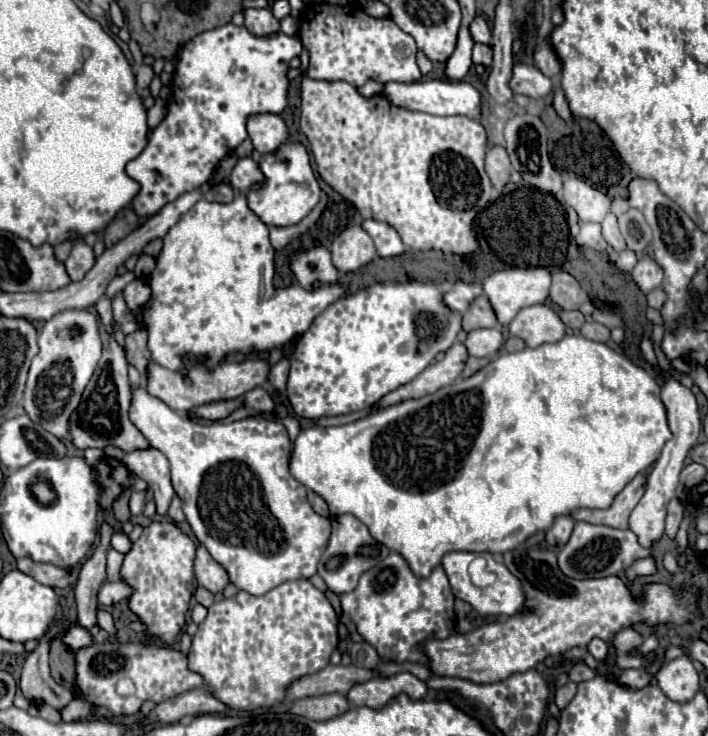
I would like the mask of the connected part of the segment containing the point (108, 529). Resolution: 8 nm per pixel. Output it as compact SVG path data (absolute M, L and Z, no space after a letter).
M103 522L101 524L101 542L95 548L93 556L81 566L79 582L75 586L75 600L79 610L79 624L83 628L91 628L97 624L95 608L97 608L97 592L105 582L105 558L109 550L109 540L113 536L113 526Z

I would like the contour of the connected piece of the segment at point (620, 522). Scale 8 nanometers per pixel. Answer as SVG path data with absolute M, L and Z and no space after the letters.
M639 474L615 498L611 508L605 508L605 510L581 508L581 510L575 510L571 516L575 520L583 520L583 522L591 522L591 524L607 524L607 526L613 526L613 528L629 528L629 514L633 512L633 508L639 504L641 496L645 494L645 482L647 482L647 474Z

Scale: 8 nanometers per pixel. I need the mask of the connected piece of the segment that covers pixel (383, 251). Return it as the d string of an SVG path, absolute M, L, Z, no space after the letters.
M365 220L363 228L369 232L369 236L375 242L377 254L381 258L391 258L391 256L399 256L405 252L405 244L401 240L401 236L397 234L395 228L391 228L387 222L377 222L377 220Z

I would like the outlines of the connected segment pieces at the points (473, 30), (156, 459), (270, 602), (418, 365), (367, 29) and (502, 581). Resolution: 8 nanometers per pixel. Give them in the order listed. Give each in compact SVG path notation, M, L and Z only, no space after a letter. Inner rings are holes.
M481 16L473 18L473 22L469 24L469 34L471 34L473 42L483 42L483 44L491 42L491 30Z
M149 448L143 452L129 452L121 458L121 462L133 476L137 476L149 484L149 488L153 490L157 514L165 516L167 508L171 504L171 498L175 496L173 486L171 486L167 458L161 452L157 452L155 448Z
M309 580L283 582L263 596L239 592L237 596L215 602L209 608L209 614L199 624L199 630L193 636L193 646L187 654L189 670L201 674L211 696L231 710L247 712L255 708L273 708L285 700L285 690L291 682L315 674L329 664L329 656L339 644L337 624L339 620L331 602Z
M379 282L355 294L347 294L319 314L311 328L297 340L291 356L287 398L293 412L301 418L317 420L323 416L349 414L377 404L385 394L411 382L421 374L439 352L447 352L461 332L461 312L445 306L437 284L425 282Z
M317 4L301 16L299 38L311 54L307 76L313 80L345 80L359 88L367 80L417 82L421 70L415 62L417 46L391 18L371 18L365 12L351 12L349 6Z
M449 552L443 556L443 568L445 568L445 574L449 578L449 584L451 584L451 590L457 598L469 602L481 616L515 616L515 614L521 614L525 612L525 592L523 592L523 586L519 582L517 576L513 576L509 572L509 568L503 564L503 562L497 562L491 554L475 553L475 552ZM478 556L482 556L486 561L486 569L493 574L494 582L487 584L487 586L476 586L471 581L469 572L467 572L467 566L470 566L472 561Z

